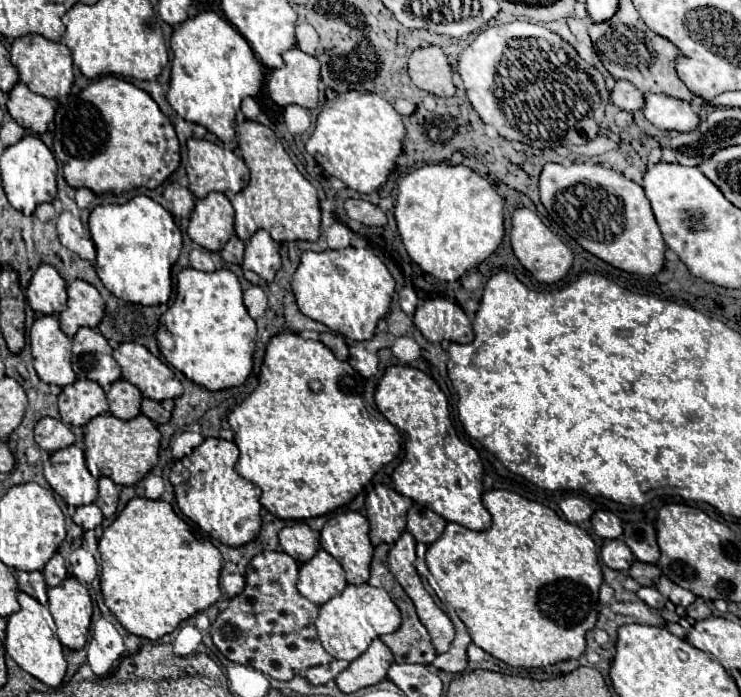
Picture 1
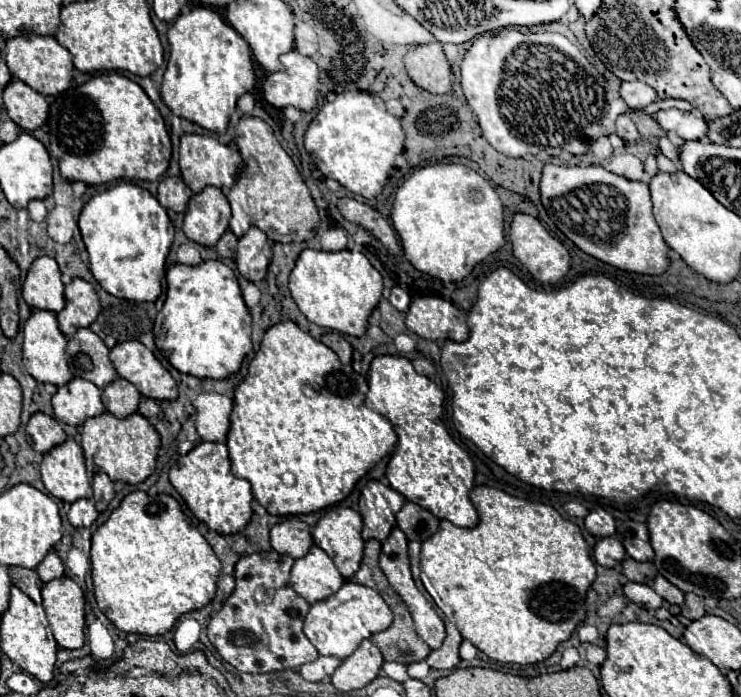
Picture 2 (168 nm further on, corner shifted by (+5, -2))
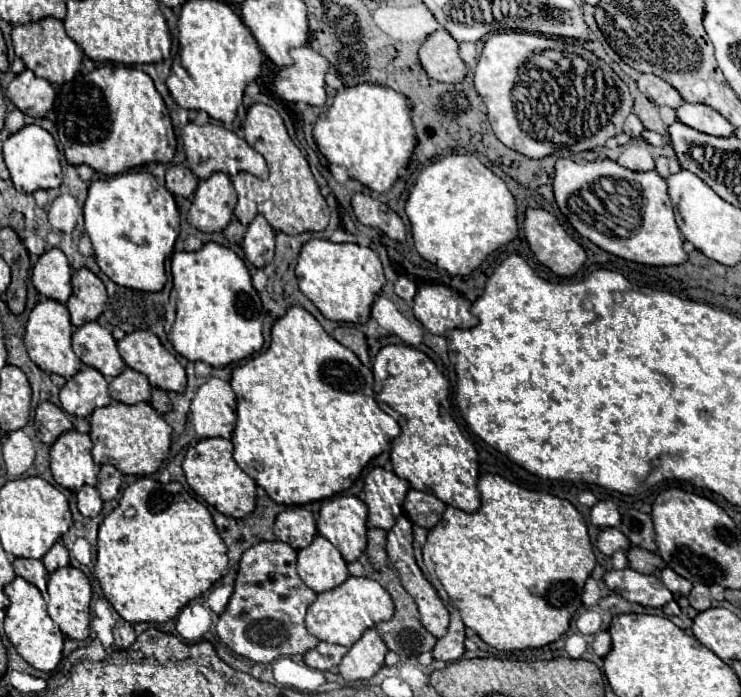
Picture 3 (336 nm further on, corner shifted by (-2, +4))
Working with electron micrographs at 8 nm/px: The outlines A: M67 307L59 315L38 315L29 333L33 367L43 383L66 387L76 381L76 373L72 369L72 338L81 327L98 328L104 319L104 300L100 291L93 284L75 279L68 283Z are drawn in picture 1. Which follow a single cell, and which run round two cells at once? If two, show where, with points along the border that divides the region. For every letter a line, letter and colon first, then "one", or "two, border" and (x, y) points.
A: two, border (58, 316), (59, 327), (71, 339)

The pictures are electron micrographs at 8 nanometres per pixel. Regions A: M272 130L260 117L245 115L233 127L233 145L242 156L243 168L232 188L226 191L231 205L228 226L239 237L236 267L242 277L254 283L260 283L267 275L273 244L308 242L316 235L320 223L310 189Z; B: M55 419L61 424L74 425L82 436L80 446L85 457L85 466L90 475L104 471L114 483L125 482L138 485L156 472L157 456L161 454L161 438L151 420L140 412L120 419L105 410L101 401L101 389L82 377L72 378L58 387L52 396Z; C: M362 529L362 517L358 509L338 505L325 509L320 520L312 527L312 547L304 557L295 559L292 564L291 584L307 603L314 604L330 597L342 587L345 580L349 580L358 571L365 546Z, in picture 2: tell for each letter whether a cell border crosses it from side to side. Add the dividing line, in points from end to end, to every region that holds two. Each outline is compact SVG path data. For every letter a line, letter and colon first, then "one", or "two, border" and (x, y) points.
A: two, border (239, 237), (254, 224), (273, 243)
B: two, border (105, 410), (100, 414), (89, 416), (78, 427)
C: two, border (313, 544), (326, 553), (344, 580)

